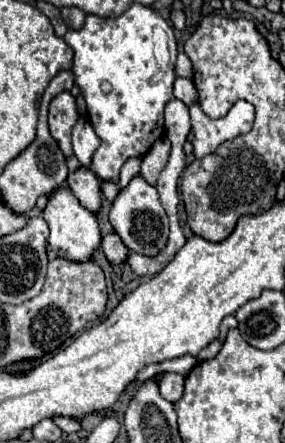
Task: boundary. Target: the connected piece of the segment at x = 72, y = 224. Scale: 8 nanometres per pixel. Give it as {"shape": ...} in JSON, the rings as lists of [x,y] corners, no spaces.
{"shape":[[[60,187],[58,191],[54,191],[50,195],[50,201],[44,209],[44,221],[50,227],[50,237],[48,237],[48,245],[52,247],[52,251],[58,257],[76,261],[76,263],[84,263],[90,261],[94,251],[100,247],[100,227],[98,227],[98,219],[94,213],[90,213],[88,209],[84,209],[78,199],[72,195],[70,189]]]}

